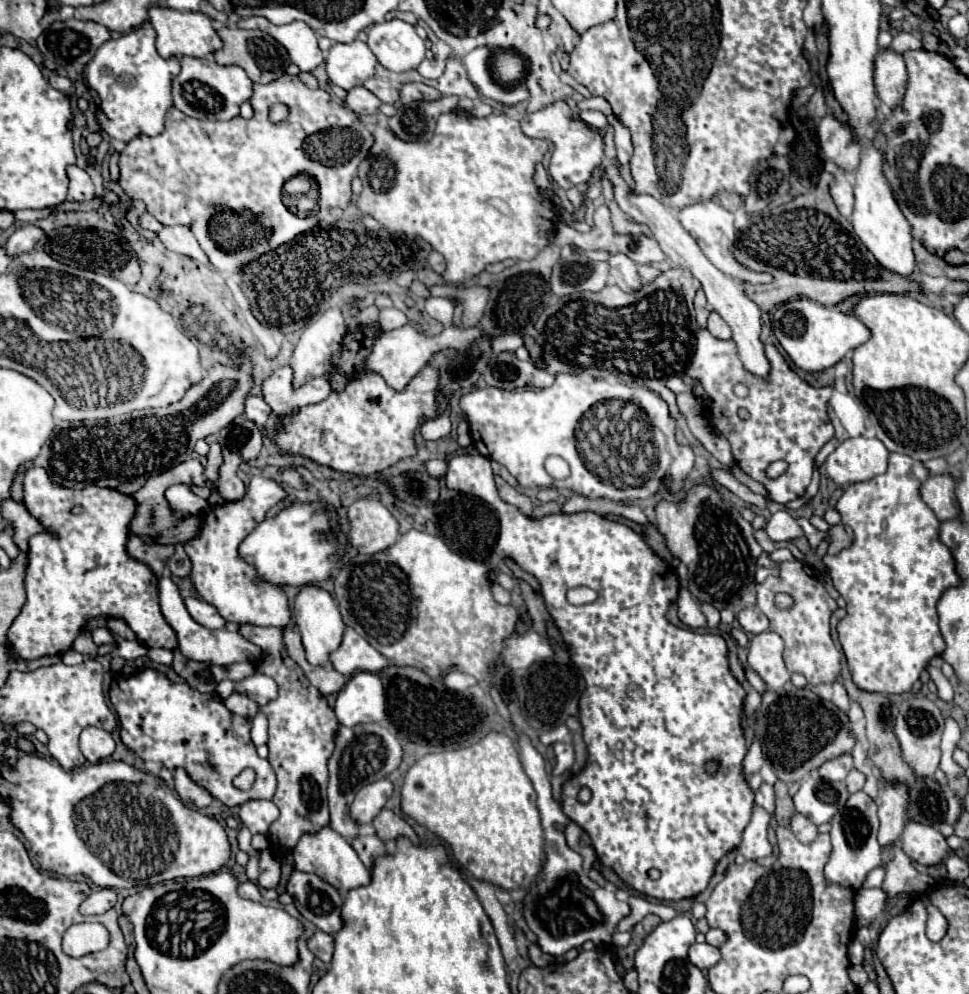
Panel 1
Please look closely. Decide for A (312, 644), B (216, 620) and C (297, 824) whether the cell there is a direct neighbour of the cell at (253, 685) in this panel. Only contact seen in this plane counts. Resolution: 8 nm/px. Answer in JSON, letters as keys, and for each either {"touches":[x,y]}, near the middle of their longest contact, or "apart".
{"A":"apart","B":"apart","C":{"touches":[276,685]}}

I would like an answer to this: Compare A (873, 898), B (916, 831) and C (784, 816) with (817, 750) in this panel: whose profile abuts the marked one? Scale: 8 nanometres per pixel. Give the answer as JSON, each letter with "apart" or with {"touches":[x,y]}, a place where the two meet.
{"A":"apart","B":"apart","C":{"touches":[783,781]}}

